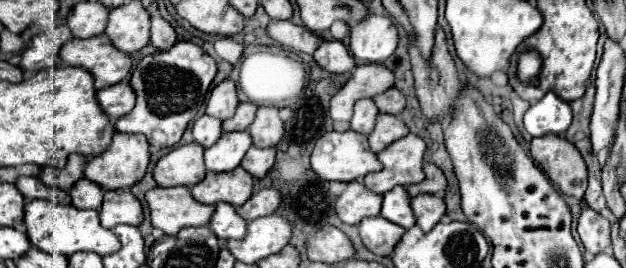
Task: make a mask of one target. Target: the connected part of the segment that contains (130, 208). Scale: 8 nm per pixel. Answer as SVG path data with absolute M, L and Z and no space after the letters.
M110 190L104 194L100 208L100 222L104 228L114 228L118 224L140 226L142 220L142 204L130 190Z

